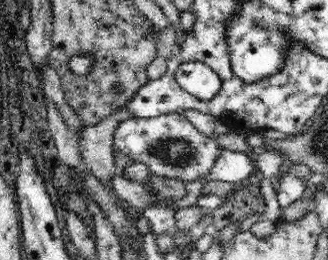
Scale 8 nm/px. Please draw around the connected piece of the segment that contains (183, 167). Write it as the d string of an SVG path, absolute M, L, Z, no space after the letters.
M184 113L162 114L153 118L133 117L125 119L113 133L116 150L130 160L143 163L152 175L174 177L182 183L202 179L214 167L221 146L217 140L202 134L184 116Z

